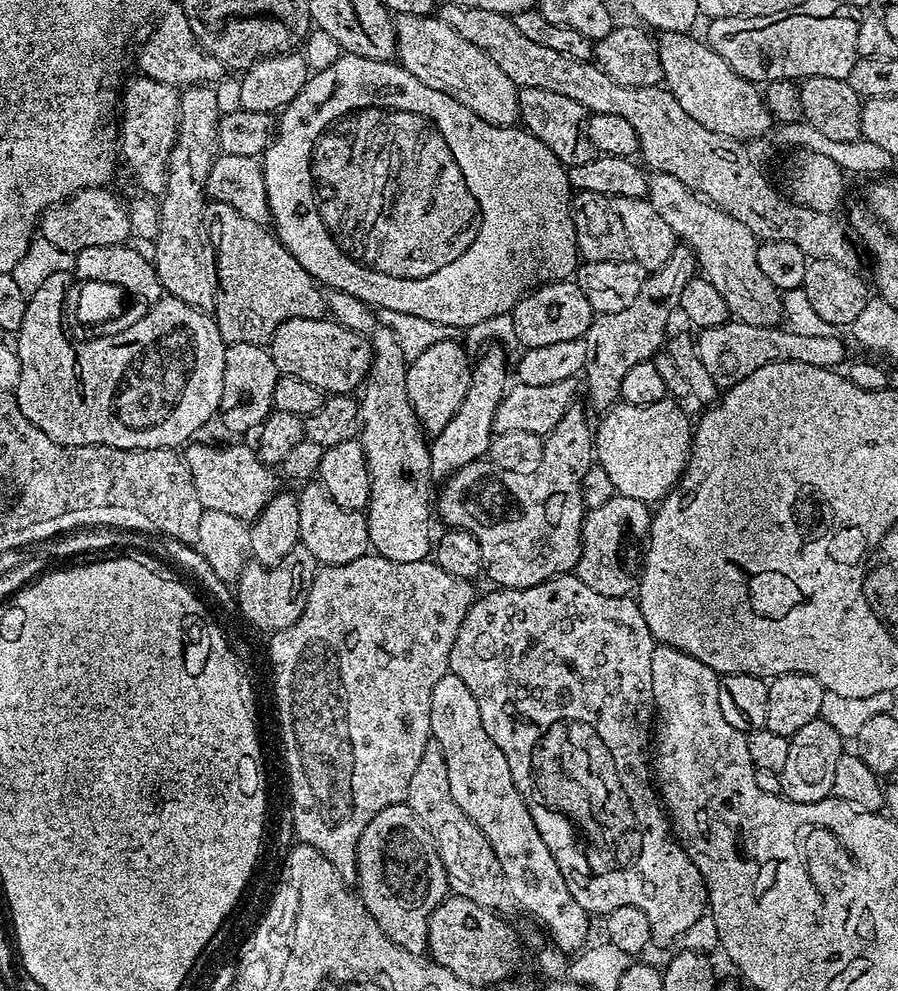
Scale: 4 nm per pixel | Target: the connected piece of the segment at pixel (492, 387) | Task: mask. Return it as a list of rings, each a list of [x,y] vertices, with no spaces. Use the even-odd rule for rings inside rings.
[[[496,344],[490,345],[477,360],[475,357],[472,364],[470,390],[466,390],[466,398],[462,398],[462,404],[458,406],[458,410],[450,418],[450,422],[446,422],[446,426],[431,437],[433,477],[447,478],[462,466],[481,459],[487,453],[494,435],[492,422],[496,406],[504,397],[510,384],[510,364],[507,364],[507,360],[507,354]]]

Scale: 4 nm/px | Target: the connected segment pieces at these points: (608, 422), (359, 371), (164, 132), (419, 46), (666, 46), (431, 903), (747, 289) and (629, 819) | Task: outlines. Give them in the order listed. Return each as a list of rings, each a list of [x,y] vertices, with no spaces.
[[[672,398],[653,404],[617,402],[601,415],[594,428],[594,460],[610,474],[619,495],[659,502],[680,480],[692,450],[694,424],[676,404]]]
[[[299,316],[282,322],[272,335],[270,351],[281,373],[302,378],[324,394],[352,394],[372,369],[372,344],[367,336],[331,318],[311,320]]]
[[[140,74],[137,77],[129,84],[127,81],[118,96],[118,148],[123,163],[125,160],[132,170],[137,186],[153,198],[159,198],[164,195],[168,181],[170,150],[176,145],[176,135],[180,133],[180,92],[149,76]]]
[[[439,15],[395,17],[396,56],[398,62],[414,78],[426,82],[442,94],[450,94],[462,106],[474,110],[478,118],[491,124],[512,126],[518,120],[518,85],[474,42],[468,42]]]
[[[660,32],[658,52],[662,62],[663,87],[678,98],[678,106],[702,122],[706,130],[726,134],[741,142],[751,136],[762,137],[772,128],[774,119],[768,110],[766,96],[752,81],[738,75],[703,39],[695,40],[688,32]]]
[[[407,803],[386,806],[378,810],[370,818],[370,822],[366,822],[366,828],[362,830],[356,846],[354,884],[358,889],[359,900],[374,918],[374,922],[378,922],[384,936],[390,938],[390,942],[402,946],[402,950],[410,950],[410,954],[423,957],[428,947],[429,914],[449,895],[450,889],[448,875],[442,866],[436,843],[432,841],[432,835],[422,826],[414,810],[408,808]]]
[[[653,171],[649,175],[646,199],[652,203],[654,210],[658,210],[658,214],[662,214],[662,219],[670,225],[670,230],[674,230],[676,237],[695,252],[699,271],[704,279],[720,291],[722,298],[726,298],[728,311],[735,319],[746,323],[761,324],[763,327],[781,323],[780,315],[784,312],[784,304],[780,301],[782,293],[779,288],[772,285],[770,278],[766,278],[766,274],[762,274],[761,268],[758,267],[756,253],[758,237],[750,230],[750,226],[746,226],[712,201],[705,200],[700,193],[687,188],[678,178],[666,172]]]
[[[575,574],[551,576],[529,588],[497,587],[492,591],[496,592],[486,593],[481,600],[480,597],[473,599],[472,605],[468,607],[468,613],[462,618],[462,626],[458,626],[448,667],[458,678],[462,678],[462,682],[466,682],[470,694],[474,694],[474,702],[478,702],[478,714],[482,714],[482,726],[486,726],[486,734],[494,738],[494,746],[506,754],[510,778],[514,778],[514,786],[518,786],[518,794],[526,802],[538,834],[542,834],[542,842],[546,842],[550,854],[554,854],[554,862],[558,862],[558,870],[562,870],[562,878],[574,902],[578,902],[578,906],[582,906],[582,910],[589,914],[603,914],[623,904],[638,906],[638,910],[646,914],[653,941],[683,937],[698,917],[705,915],[708,892],[704,888],[704,879],[698,866],[694,866],[692,859],[680,847],[680,841],[670,831],[650,771],[650,729],[654,724],[654,682],[650,674],[650,658],[654,641],[639,603],[631,595],[598,594],[598,590],[590,590],[590,586],[586,586],[586,582],[579,580]]]

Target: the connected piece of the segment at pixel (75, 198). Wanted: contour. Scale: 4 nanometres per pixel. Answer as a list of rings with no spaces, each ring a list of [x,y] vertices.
[[[104,186],[83,188],[68,199],[45,209],[38,220],[41,239],[72,255],[90,246],[125,243],[130,238],[128,236],[132,228],[130,216],[123,204],[108,190]]]

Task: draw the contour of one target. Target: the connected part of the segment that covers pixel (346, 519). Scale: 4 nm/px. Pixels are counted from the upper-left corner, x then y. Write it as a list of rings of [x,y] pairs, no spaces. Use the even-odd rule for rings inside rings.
[[[308,482],[303,485],[296,497],[298,506],[299,543],[314,554],[321,565],[345,564],[354,562],[354,558],[365,555],[369,551],[368,517],[363,511],[346,506],[338,506],[334,498],[319,482]]]

